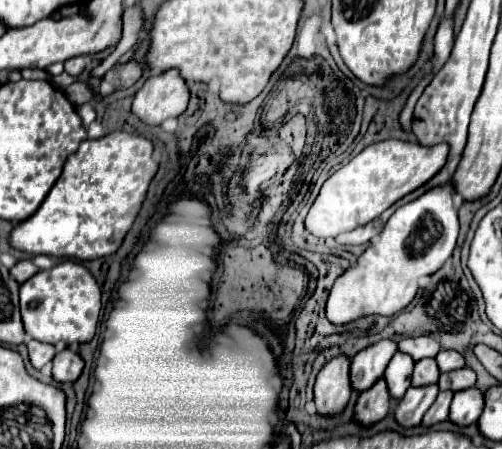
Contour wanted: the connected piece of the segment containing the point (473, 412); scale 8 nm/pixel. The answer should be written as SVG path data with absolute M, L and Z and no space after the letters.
M471 387L467 391L457 391L453 395L449 421L459 427L469 427L479 419L481 411L483 411L483 393L479 389Z

